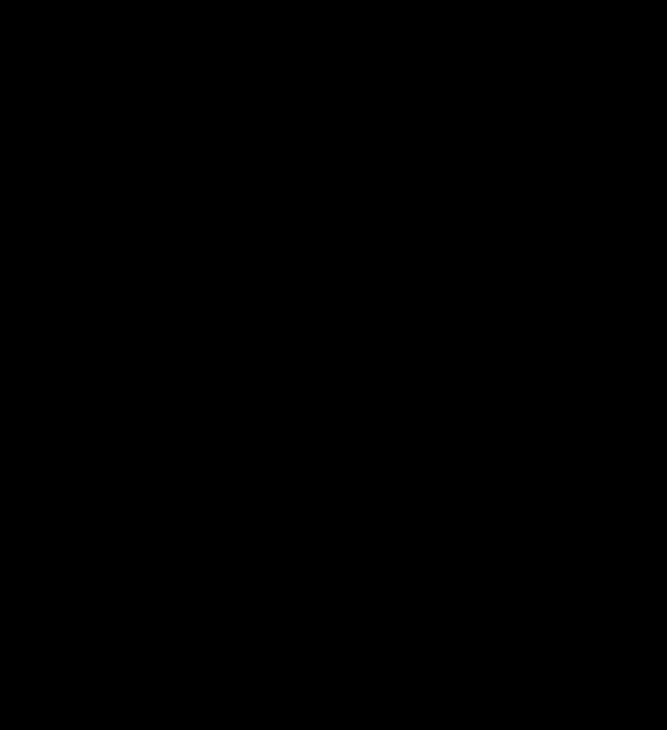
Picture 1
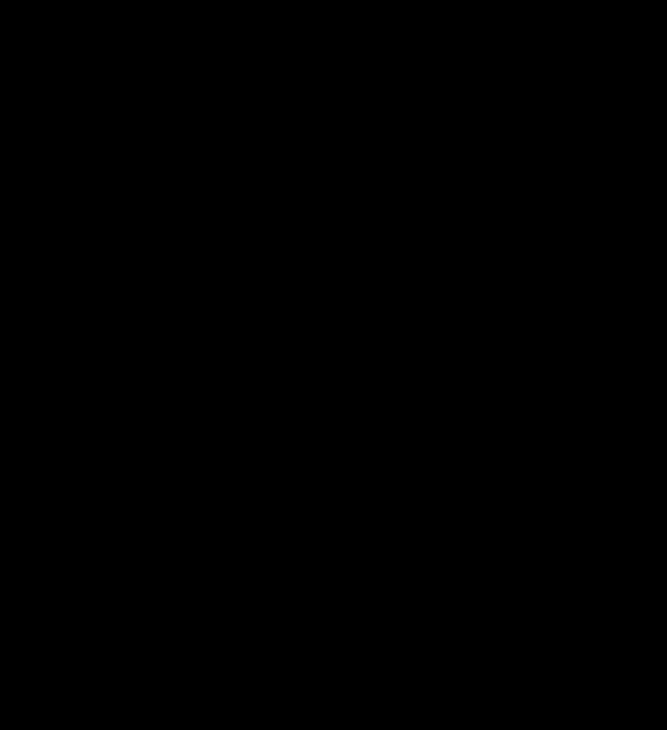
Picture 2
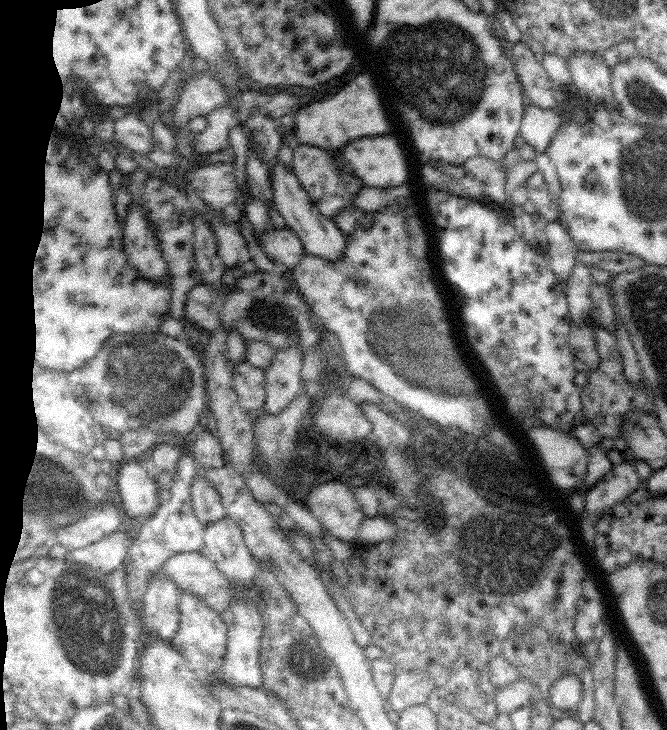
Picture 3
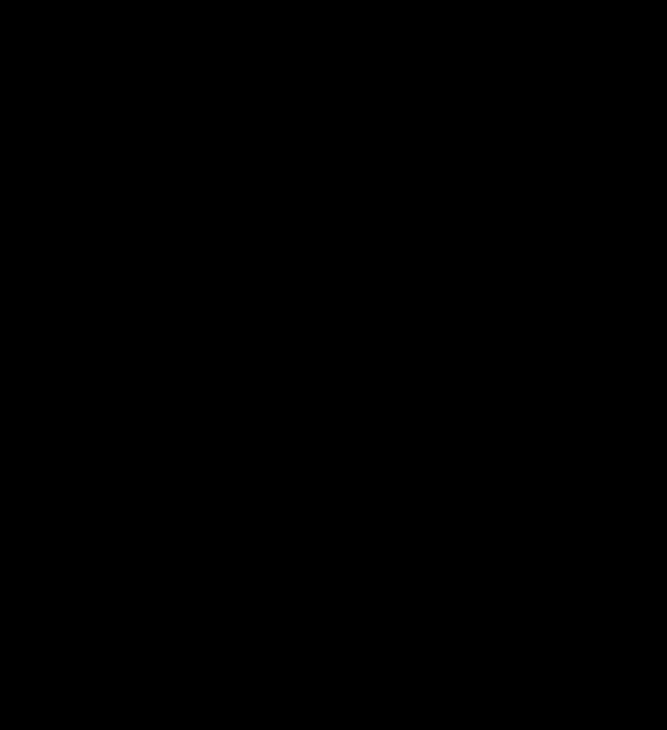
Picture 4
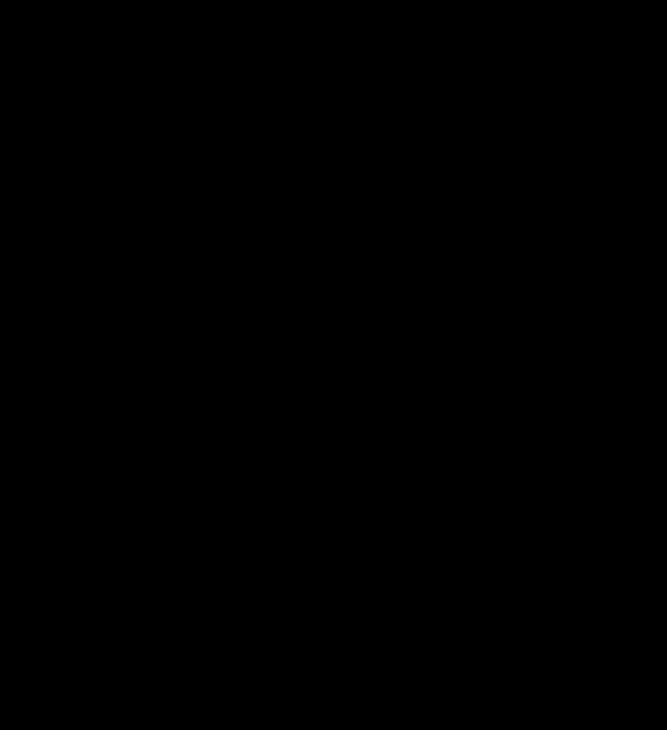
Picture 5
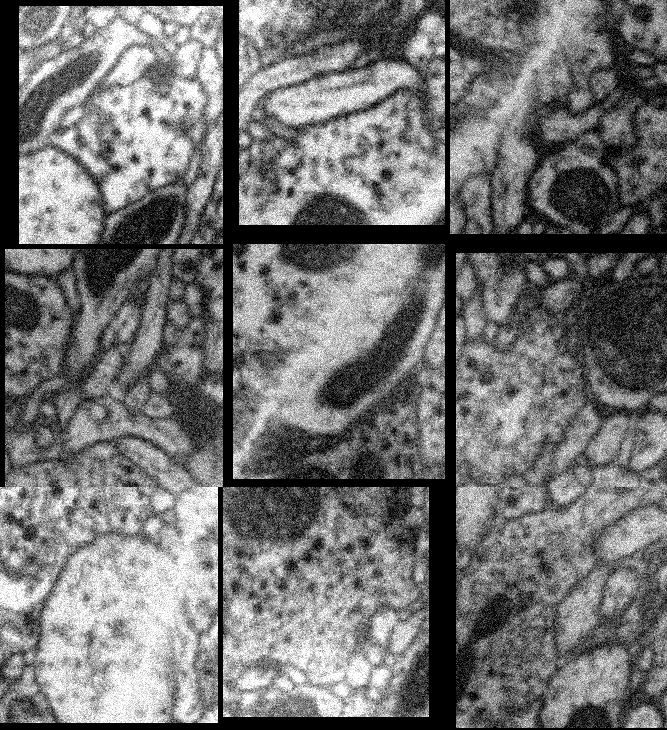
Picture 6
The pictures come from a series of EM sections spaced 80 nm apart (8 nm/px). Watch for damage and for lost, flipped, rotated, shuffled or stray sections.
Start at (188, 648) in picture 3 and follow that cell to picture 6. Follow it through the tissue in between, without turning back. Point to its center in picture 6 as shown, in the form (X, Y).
(577, 616)

